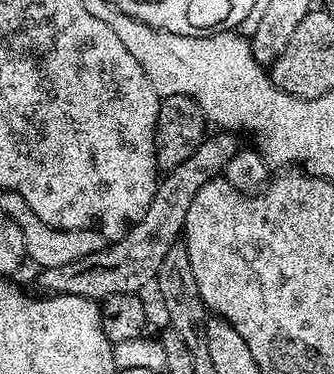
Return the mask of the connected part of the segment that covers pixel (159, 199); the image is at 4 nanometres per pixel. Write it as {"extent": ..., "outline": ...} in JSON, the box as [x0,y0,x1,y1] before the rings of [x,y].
{"extent":[39,133,241,300],"outline":[[[211,133],[204,137],[193,156],[187,157],[182,164],[177,164],[177,168],[166,171],[158,179],[153,200],[149,200],[149,208],[145,208],[145,216],[141,216],[136,226],[131,227],[120,238],[114,239],[106,248],[73,264],[40,269],[39,286],[43,289],[40,291],[48,295],[76,294],[102,300],[118,294],[139,294],[147,285],[150,287],[161,268],[161,260],[165,260],[165,252],[169,252],[169,248],[180,241],[189,204],[193,204],[193,196],[197,196],[206,182],[220,177],[229,160],[241,149],[241,142],[235,139],[238,137],[234,133]]]}

